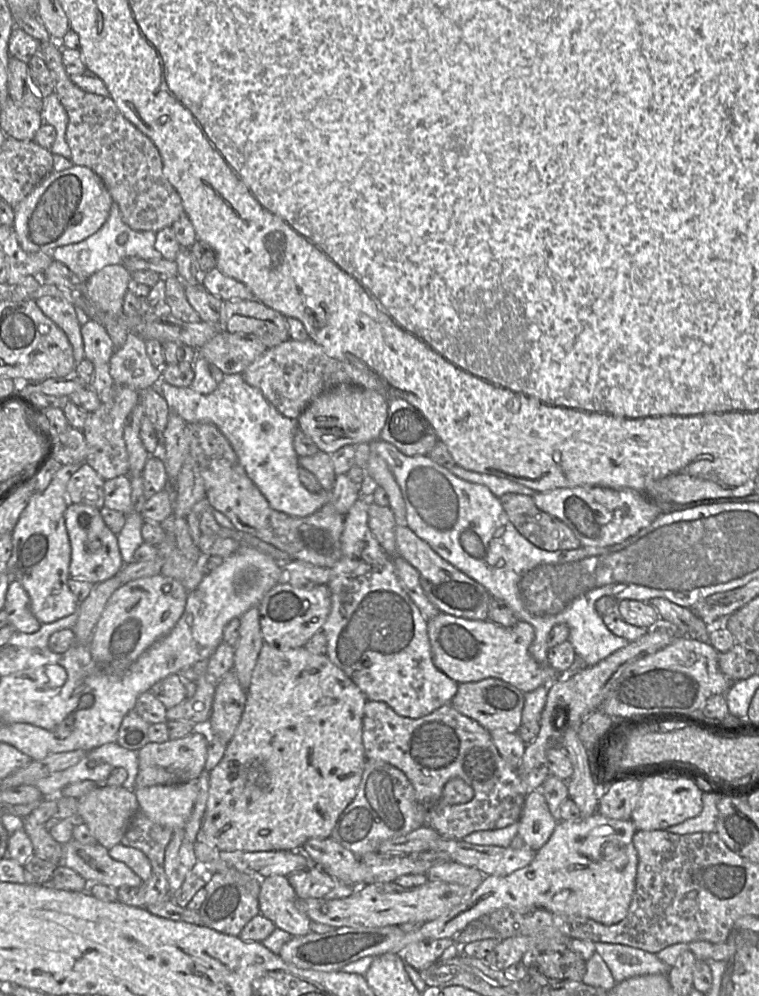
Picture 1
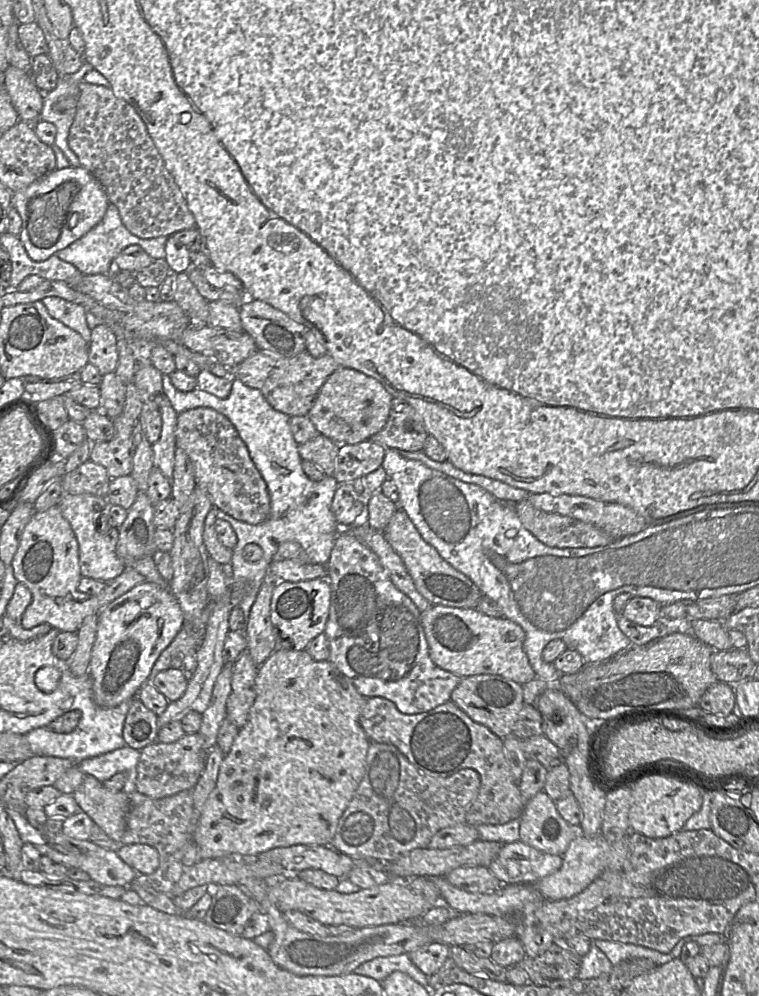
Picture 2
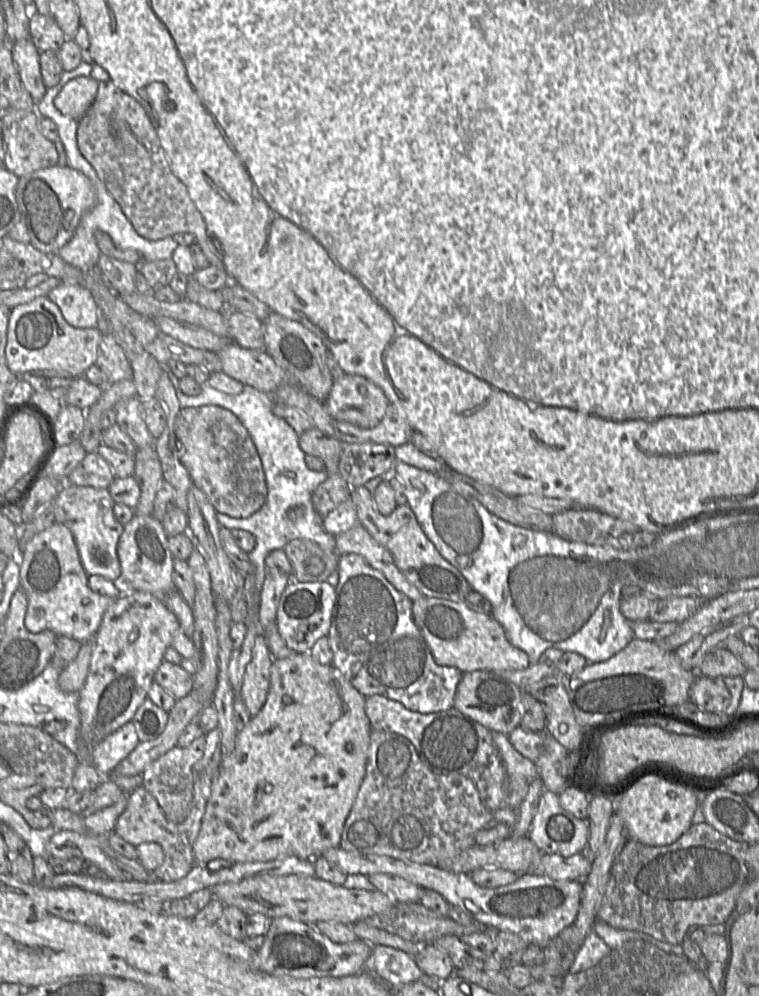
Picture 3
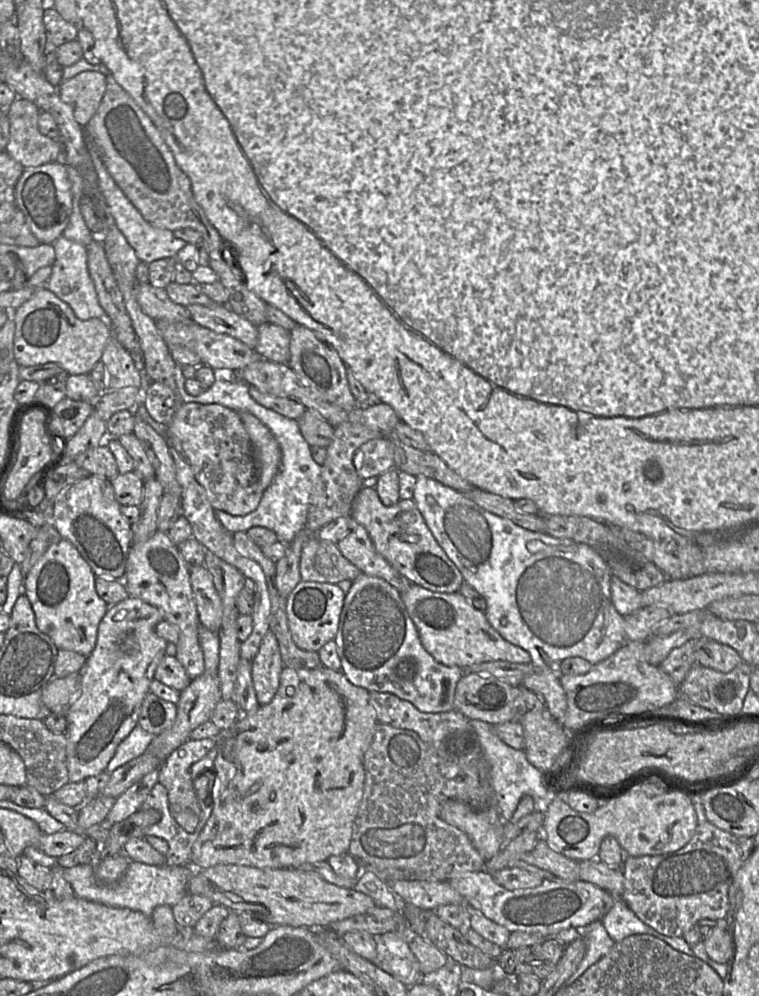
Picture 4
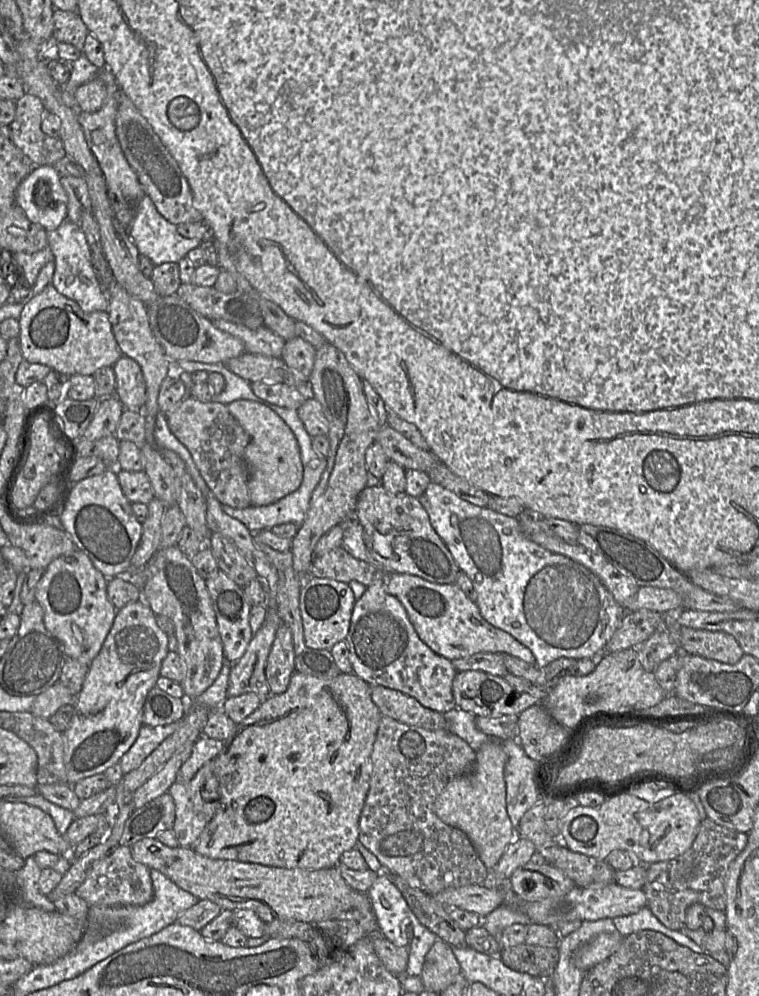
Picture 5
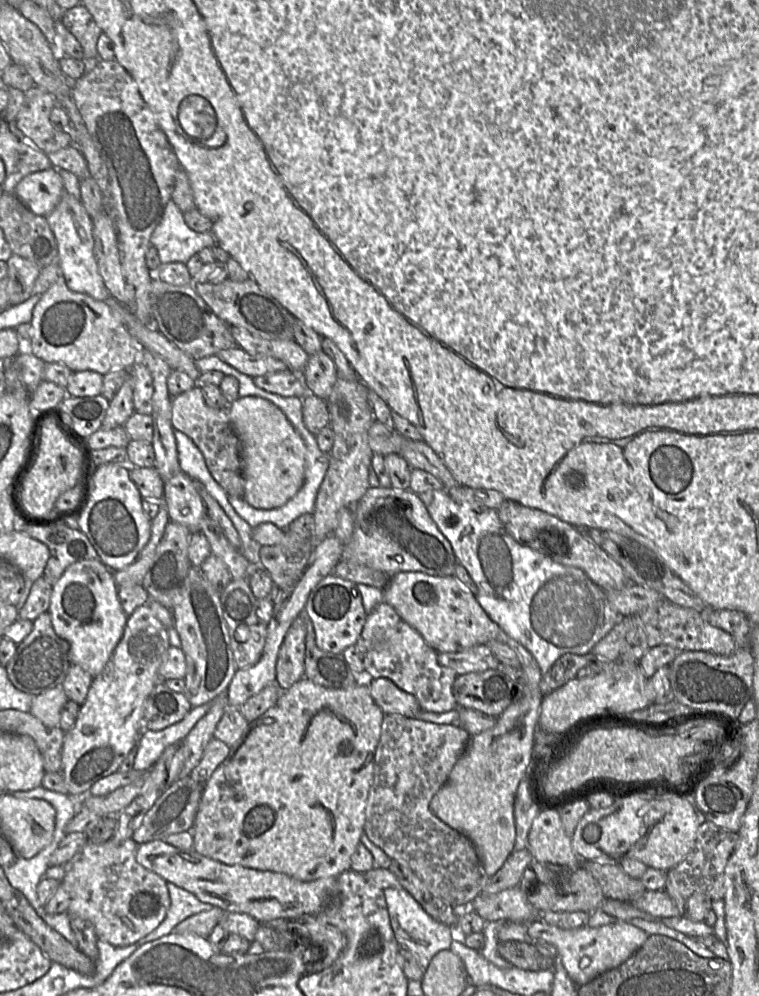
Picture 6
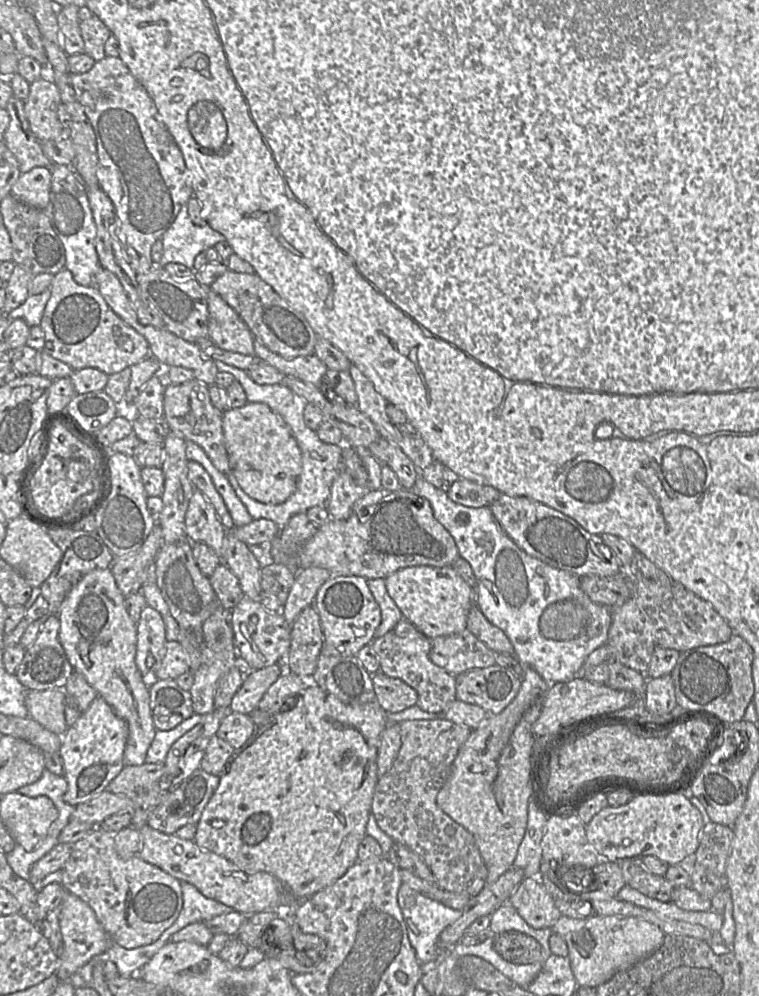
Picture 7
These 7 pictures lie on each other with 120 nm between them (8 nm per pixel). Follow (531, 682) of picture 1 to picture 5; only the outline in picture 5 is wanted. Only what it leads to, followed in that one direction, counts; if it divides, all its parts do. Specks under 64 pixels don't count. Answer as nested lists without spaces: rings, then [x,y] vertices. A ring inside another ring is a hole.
[[[409,574],[387,576],[387,589],[405,608],[419,638],[436,654],[455,660],[480,652],[501,653],[535,664],[533,653],[509,633],[492,626],[455,584],[434,584]]]

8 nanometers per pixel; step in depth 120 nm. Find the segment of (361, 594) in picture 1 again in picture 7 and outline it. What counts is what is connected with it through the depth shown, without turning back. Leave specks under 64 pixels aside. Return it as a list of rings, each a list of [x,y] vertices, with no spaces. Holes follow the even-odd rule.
[[[402,619],[391,631],[370,643],[380,671],[387,676],[399,678],[418,693],[418,705],[431,713],[444,713],[456,700],[456,678],[430,659],[431,639],[421,633],[412,623]]]

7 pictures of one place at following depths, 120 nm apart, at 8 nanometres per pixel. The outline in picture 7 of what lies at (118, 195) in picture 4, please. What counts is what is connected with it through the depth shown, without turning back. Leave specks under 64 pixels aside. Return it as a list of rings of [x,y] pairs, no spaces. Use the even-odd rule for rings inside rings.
[[[184,205],[161,240],[163,254],[156,266],[164,267],[170,262],[175,262],[192,269],[199,253],[213,248],[218,242],[225,241],[225,237],[208,224],[195,225],[189,217],[187,205]]]

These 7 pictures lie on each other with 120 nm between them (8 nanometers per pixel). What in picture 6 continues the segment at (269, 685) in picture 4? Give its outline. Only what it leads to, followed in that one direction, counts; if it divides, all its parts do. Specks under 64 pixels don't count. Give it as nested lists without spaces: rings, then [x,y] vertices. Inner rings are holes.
[[[297,618],[289,627],[276,662],[276,683],[288,690],[304,677],[306,626]]]

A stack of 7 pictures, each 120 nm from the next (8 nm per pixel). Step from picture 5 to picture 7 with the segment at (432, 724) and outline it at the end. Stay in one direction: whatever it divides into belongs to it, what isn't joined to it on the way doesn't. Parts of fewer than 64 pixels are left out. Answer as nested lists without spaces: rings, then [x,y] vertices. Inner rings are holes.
[[[382,672],[372,674],[376,700],[387,713],[401,712],[418,701],[417,691],[399,678]]]

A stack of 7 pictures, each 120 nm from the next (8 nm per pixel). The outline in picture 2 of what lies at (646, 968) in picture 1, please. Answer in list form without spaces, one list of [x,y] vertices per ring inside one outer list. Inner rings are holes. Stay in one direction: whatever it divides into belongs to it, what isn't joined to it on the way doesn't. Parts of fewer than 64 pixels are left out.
[[[601,939],[591,940],[606,955],[612,965],[631,958],[647,958],[657,966],[670,962],[673,957],[671,953],[662,953],[657,950],[646,948],[635,944],[627,944]]]

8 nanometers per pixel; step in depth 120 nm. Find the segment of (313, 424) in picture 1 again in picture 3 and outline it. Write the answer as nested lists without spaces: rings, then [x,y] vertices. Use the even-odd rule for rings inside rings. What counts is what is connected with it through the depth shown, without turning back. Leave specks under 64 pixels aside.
[[[346,373],[334,380],[331,391],[323,402],[335,419],[361,428],[378,425],[390,404],[375,383],[363,376]]]

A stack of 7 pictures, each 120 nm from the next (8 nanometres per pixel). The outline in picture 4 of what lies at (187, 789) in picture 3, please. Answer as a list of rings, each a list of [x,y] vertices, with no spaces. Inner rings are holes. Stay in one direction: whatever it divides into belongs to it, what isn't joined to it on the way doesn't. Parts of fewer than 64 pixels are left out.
[[[205,738],[188,740],[175,749],[159,766],[158,783],[167,789],[169,811],[175,821],[187,832],[193,832],[200,820],[201,808],[196,798],[191,776],[191,766],[202,759],[213,747],[218,746],[219,739]]]

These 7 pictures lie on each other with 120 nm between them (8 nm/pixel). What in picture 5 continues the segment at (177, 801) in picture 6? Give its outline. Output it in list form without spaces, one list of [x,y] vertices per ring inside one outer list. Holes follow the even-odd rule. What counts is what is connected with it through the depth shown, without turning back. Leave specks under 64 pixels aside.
[[[165,793],[135,809],[127,819],[119,846],[131,847],[134,843],[156,838],[165,830],[172,830],[175,821],[175,803],[169,793]]]

